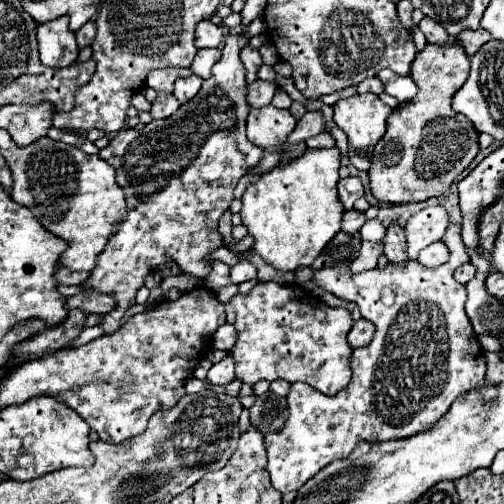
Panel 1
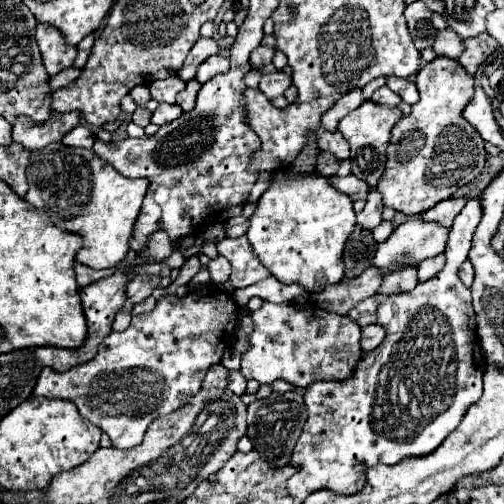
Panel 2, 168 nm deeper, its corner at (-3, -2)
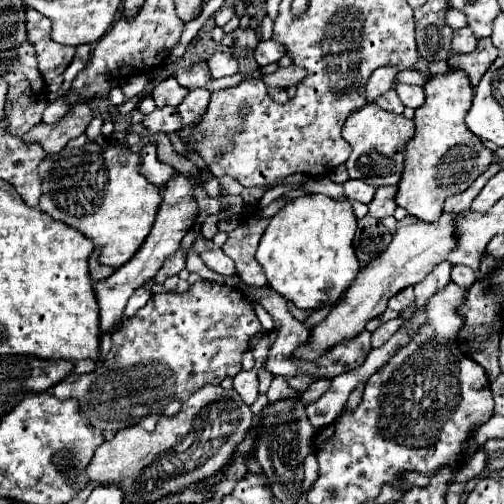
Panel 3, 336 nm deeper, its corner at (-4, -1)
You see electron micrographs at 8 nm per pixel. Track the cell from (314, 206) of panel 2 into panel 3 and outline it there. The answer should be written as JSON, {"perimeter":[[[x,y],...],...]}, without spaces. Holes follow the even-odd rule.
{"perimeter":[[[327,195],[297,197],[271,217],[255,257],[271,289],[293,301],[299,309],[317,311],[339,301],[361,269],[353,249],[355,231],[357,217],[349,201],[335,201]]]}

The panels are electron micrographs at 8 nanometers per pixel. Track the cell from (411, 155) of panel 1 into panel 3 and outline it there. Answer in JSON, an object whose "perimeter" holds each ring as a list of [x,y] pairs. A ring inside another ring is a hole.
{"perimeter":[[[449,71],[445,75],[433,75],[425,85],[425,103],[415,109],[415,139],[407,145],[407,163],[403,169],[403,179],[399,183],[399,195],[397,205],[407,209],[409,215],[433,223],[443,213],[443,203],[447,197],[465,191],[481,173],[487,171],[487,167],[493,163],[493,151],[489,151],[477,135],[469,131],[465,125],[465,115],[471,109],[473,103],[473,87],[463,75],[463,71]]]}

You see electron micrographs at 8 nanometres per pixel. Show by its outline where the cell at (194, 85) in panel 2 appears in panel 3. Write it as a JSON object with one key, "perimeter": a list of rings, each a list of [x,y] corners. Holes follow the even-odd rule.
{"perimeter":[[[207,89],[189,91],[189,95],[187,95],[187,97],[183,99],[183,103],[177,107],[177,111],[179,111],[179,115],[181,115],[181,129],[193,127],[195,123],[201,121],[203,113],[207,111],[209,97],[211,97],[211,93],[209,93]]]}

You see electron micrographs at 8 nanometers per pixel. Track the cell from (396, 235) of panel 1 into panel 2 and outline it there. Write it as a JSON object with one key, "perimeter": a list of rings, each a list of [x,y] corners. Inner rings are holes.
{"perimeter":[[[400,266],[388,274],[384,274],[384,282],[378,292],[382,294],[394,294],[394,292],[408,292],[418,284],[416,266]]]}

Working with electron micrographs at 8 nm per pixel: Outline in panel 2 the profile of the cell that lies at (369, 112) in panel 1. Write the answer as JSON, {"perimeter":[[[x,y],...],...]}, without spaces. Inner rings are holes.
{"perimeter":[[[372,100],[362,102],[356,110],[352,110],[346,118],[340,120],[338,130],[344,134],[344,138],[350,142],[350,160],[352,160],[352,174],[360,180],[368,182],[370,186],[376,186],[386,164],[386,146],[390,140],[390,130],[402,116],[400,108],[374,104]]]}

